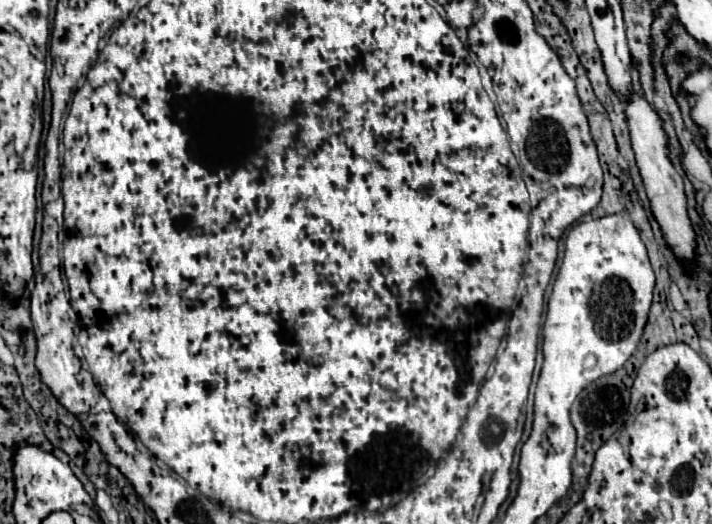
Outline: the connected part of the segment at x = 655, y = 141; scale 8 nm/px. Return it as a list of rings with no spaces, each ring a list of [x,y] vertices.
[[[633,91],[629,95],[629,101],[625,101],[625,117],[629,123],[631,133],[631,145],[637,157],[637,167],[641,171],[647,197],[651,201],[651,211],[655,219],[659,221],[663,235],[673,249],[673,253],[683,261],[693,261],[693,249],[695,249],[695,231],[691,227],[691,221],[687,217],[687,205],[685,205],[685,193],[683,193],[683,179],[675,171],[671,159],[669,159],[669,137],[663,129],[663,119],[659,113],[651,107],[651,103],[645,99],[643,93]]]

